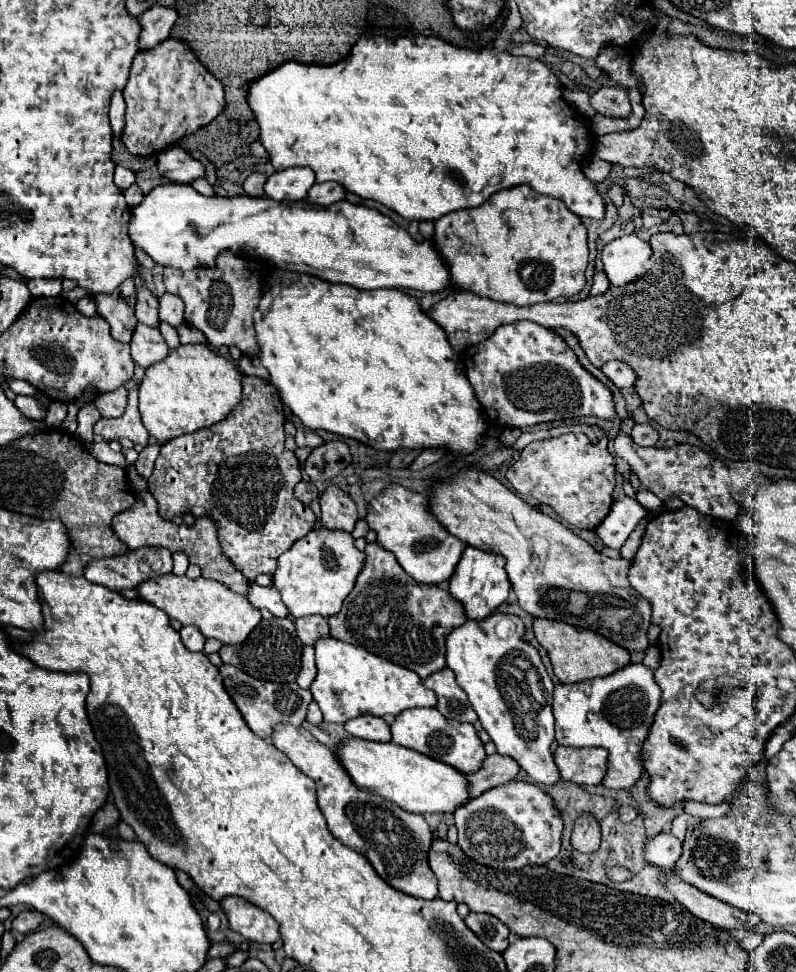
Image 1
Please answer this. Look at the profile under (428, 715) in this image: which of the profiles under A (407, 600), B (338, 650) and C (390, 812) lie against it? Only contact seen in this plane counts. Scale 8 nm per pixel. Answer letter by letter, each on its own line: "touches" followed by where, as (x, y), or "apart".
A: apart
B: touches (415, 707)
C: apart

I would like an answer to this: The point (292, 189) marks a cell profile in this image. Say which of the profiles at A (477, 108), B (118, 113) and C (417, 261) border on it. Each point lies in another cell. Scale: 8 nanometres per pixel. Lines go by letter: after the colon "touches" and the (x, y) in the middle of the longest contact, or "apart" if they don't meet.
A: touches (300, 166)
B: apart
C: touches (284, 200)

